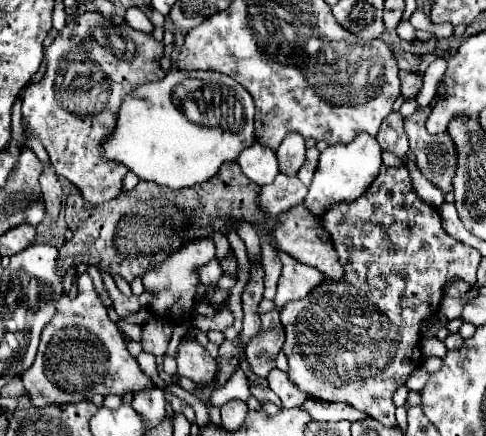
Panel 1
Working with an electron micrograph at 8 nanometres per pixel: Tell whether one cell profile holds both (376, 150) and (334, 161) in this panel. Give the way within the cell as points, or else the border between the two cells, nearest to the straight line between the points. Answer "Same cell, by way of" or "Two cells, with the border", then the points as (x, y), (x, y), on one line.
Same cell, by way of (355, 161)

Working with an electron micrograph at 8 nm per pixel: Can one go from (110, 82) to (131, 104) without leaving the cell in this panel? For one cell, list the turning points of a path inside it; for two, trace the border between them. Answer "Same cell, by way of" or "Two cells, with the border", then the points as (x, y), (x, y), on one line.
Two cells, with the border (109, 137), (112, 131), (115, 131), (115, 122), (124, 95), (130, 94), (130, 91), (142, 86), (144, 83), (161, 81), (162, 79)

